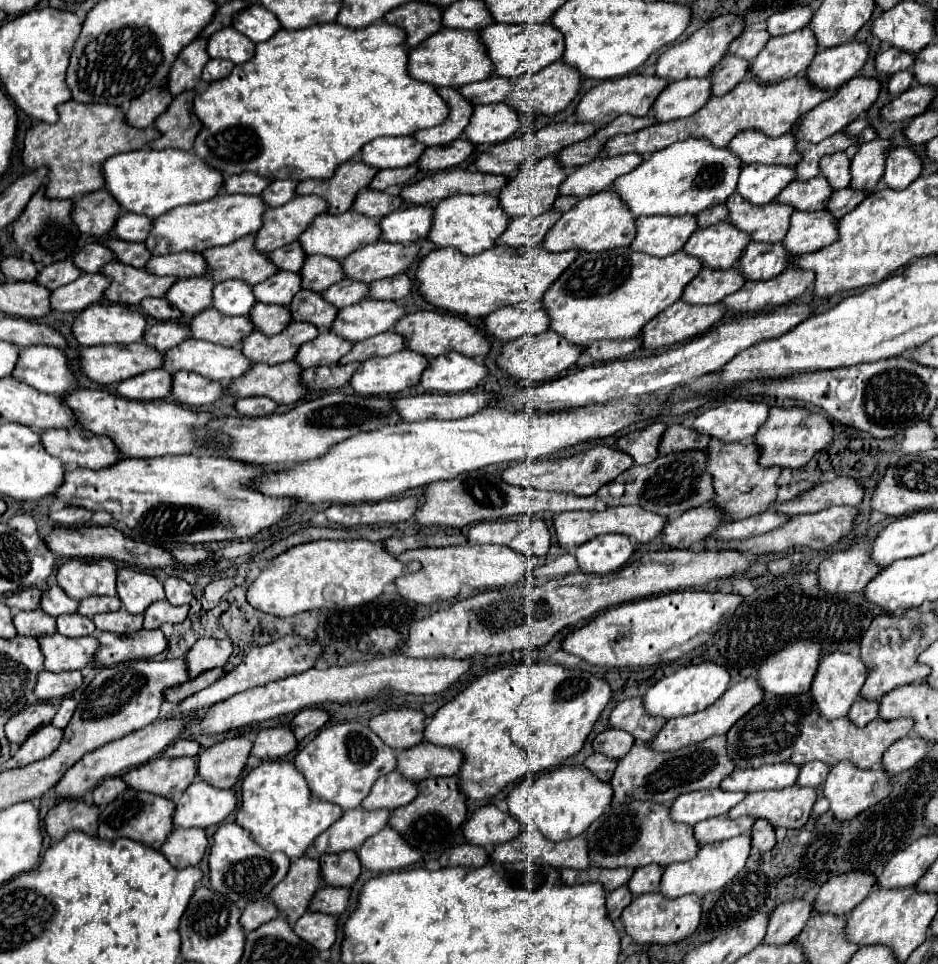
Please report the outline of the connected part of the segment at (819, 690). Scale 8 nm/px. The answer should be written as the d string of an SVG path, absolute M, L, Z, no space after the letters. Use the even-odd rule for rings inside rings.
M832 652L824 656L818 666L818 674L814 676L814 686L812 686L812 696L822 716L830 720L846 716L854 700L860 696L860 688L864 686L866 678L868 678L868 668L860 660L860 656L852 656L846 652Z

